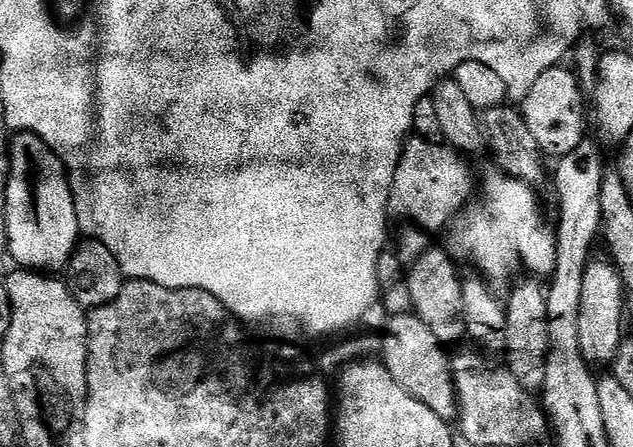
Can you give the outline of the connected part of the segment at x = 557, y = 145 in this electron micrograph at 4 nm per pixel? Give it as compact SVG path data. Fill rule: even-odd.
M555 67L544 71L532 86L528 99L520 103L528 131L541 147L543 154L561 159L572 151L583 148L586 137L586 101L584 90L573 68Z

